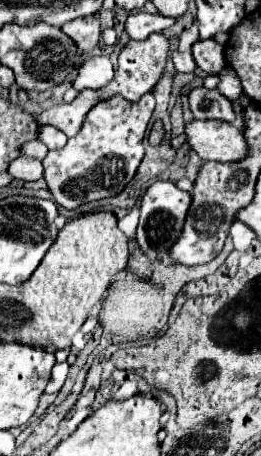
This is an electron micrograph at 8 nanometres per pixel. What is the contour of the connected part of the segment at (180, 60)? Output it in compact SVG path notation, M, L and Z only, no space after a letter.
M174 52L172 60L174 60L176 72L186 72L186 74L190 74L190 72L196 70L196 62L194 62L192 56L184 56L184 54L180 54L180 52Z

